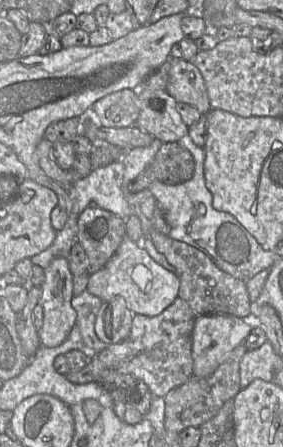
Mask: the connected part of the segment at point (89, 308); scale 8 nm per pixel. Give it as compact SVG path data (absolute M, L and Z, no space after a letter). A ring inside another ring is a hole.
M84 290L80 295L73 296L71 299L71 305L77 313L76 325L79 327L84 350L88 351L91 354L97 354L104 350L108 345L114 344L105 344L103 343L95 333L95 320L96 315L102 305L103 301L89 293L87 290Z

